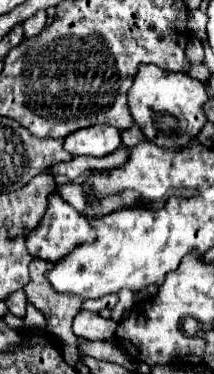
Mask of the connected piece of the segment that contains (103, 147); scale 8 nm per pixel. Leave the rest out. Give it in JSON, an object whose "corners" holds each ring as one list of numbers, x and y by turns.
{"corners":[[89,126,65,138,65,150,73,156,107,156,119,146,121,132,113,126]]}

